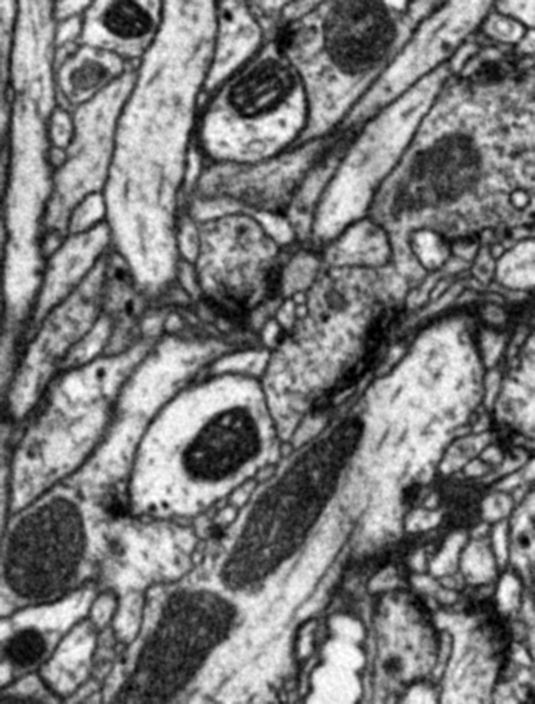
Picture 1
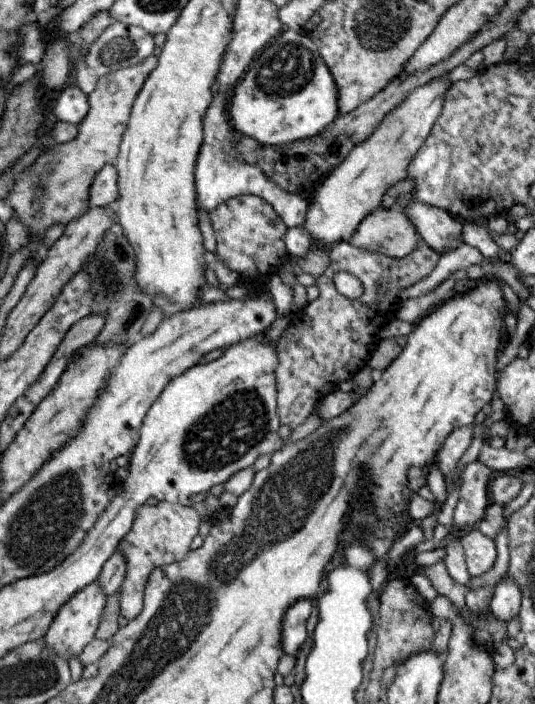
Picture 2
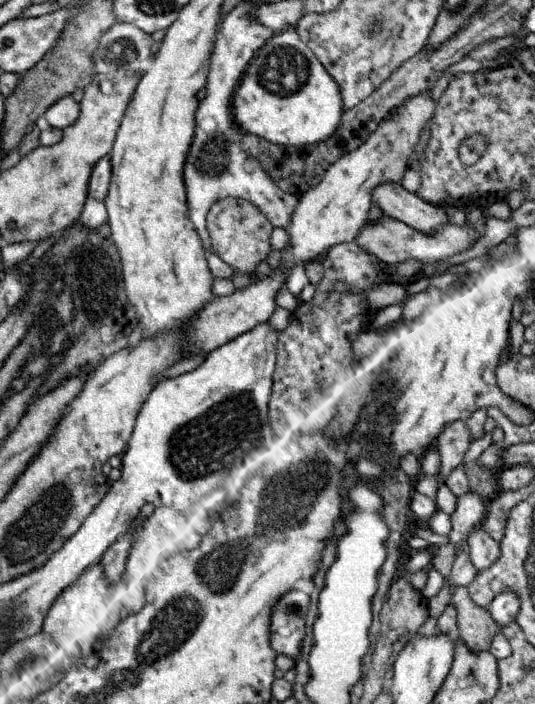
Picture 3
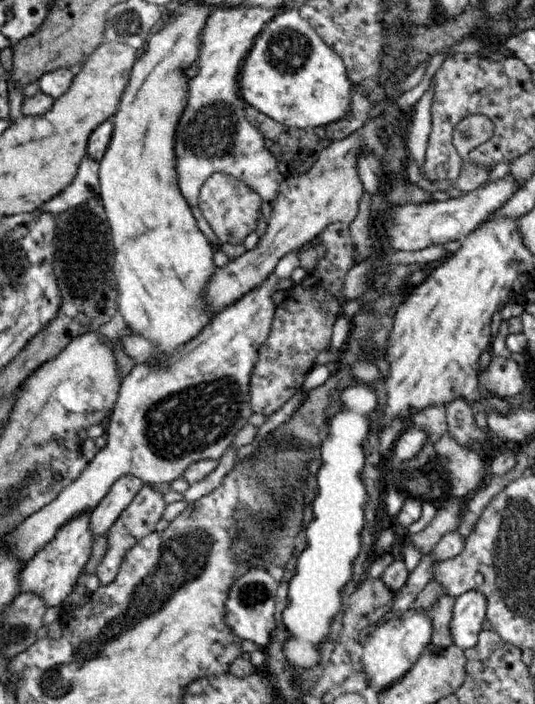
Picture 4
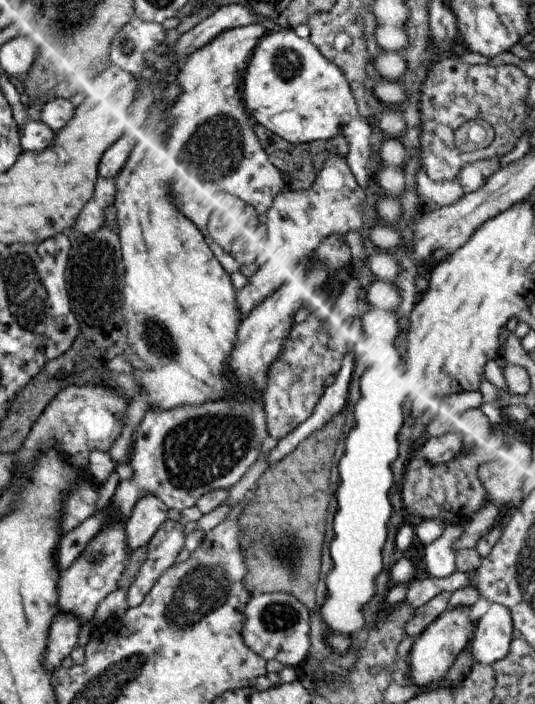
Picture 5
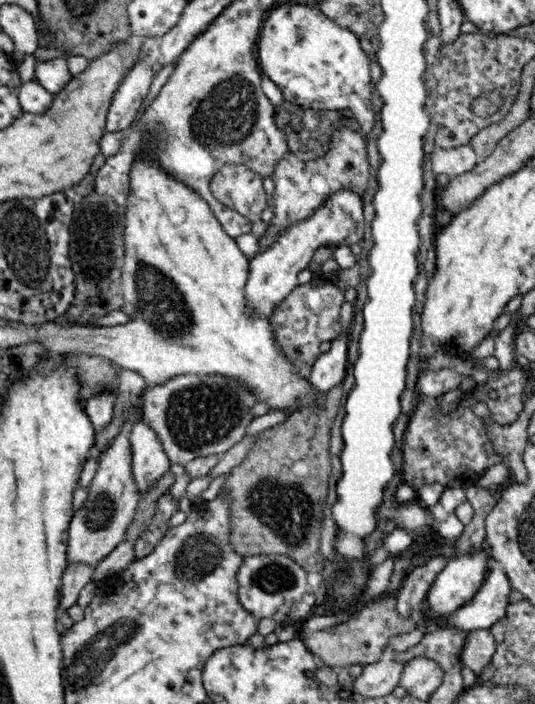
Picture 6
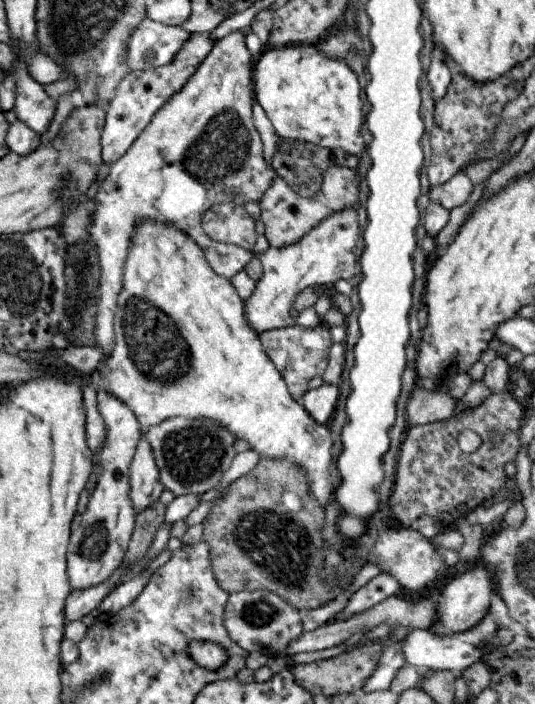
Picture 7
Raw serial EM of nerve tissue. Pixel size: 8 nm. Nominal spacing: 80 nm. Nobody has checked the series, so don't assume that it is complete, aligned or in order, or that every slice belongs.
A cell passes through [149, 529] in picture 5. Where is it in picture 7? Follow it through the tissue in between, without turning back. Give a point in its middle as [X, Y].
[145, 484]

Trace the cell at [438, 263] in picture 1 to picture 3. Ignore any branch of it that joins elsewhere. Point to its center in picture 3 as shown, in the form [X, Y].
[392, 201]

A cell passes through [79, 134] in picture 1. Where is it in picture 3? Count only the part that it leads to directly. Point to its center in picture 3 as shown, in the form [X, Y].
[47, 191]

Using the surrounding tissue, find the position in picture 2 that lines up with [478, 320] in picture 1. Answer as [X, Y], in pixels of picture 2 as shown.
[492, 312]

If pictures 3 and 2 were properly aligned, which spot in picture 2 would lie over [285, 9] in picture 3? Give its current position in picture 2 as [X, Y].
[289, 6]

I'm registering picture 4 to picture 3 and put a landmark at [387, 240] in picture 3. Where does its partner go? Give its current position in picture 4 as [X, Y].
[382, 224]

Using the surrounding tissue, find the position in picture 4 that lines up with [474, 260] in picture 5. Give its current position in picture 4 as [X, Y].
[468, 253]

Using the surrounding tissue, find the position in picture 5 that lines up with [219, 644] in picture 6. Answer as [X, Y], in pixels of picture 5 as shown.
[217, 683]

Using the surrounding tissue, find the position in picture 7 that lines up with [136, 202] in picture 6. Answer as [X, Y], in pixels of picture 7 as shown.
[128, 238]

